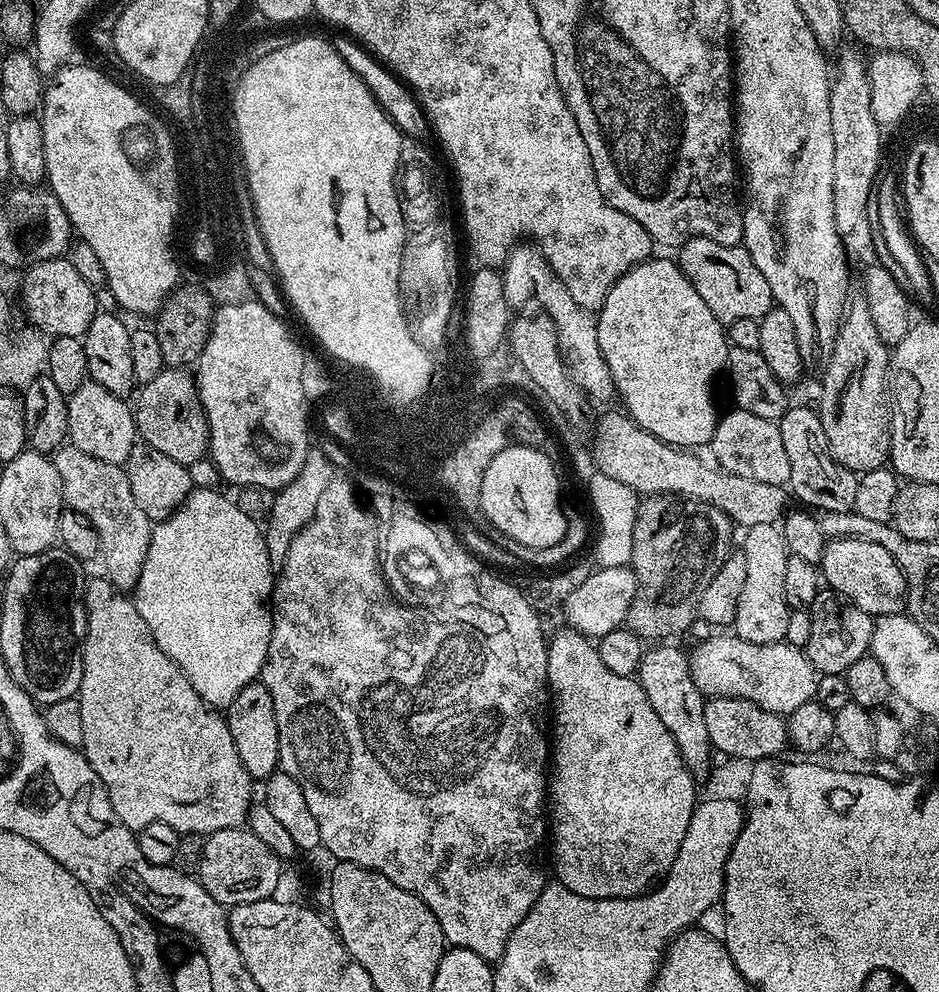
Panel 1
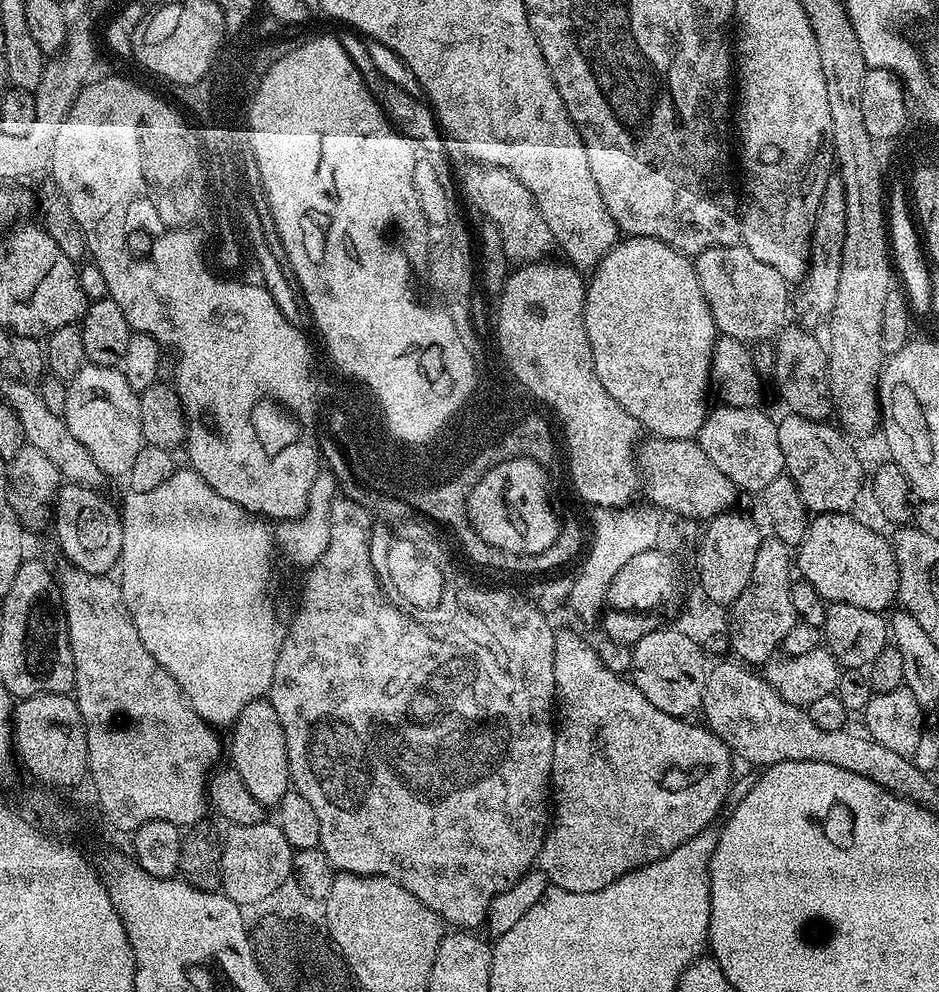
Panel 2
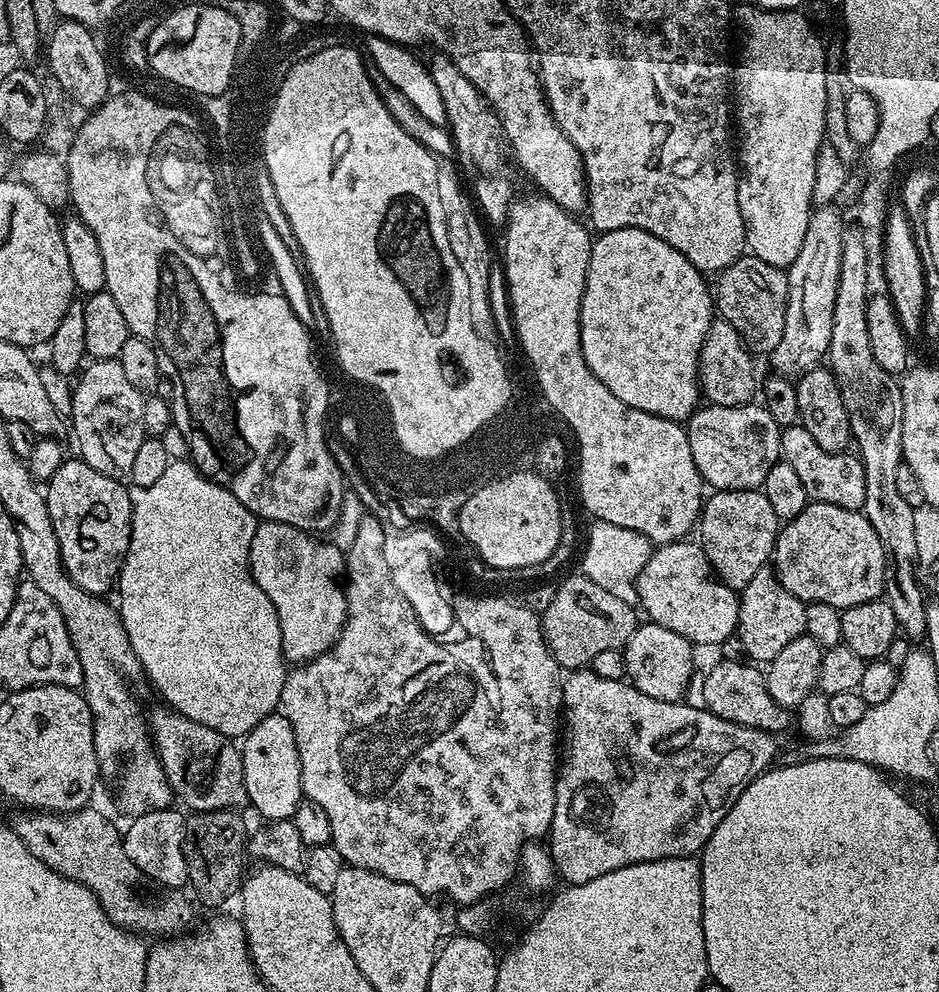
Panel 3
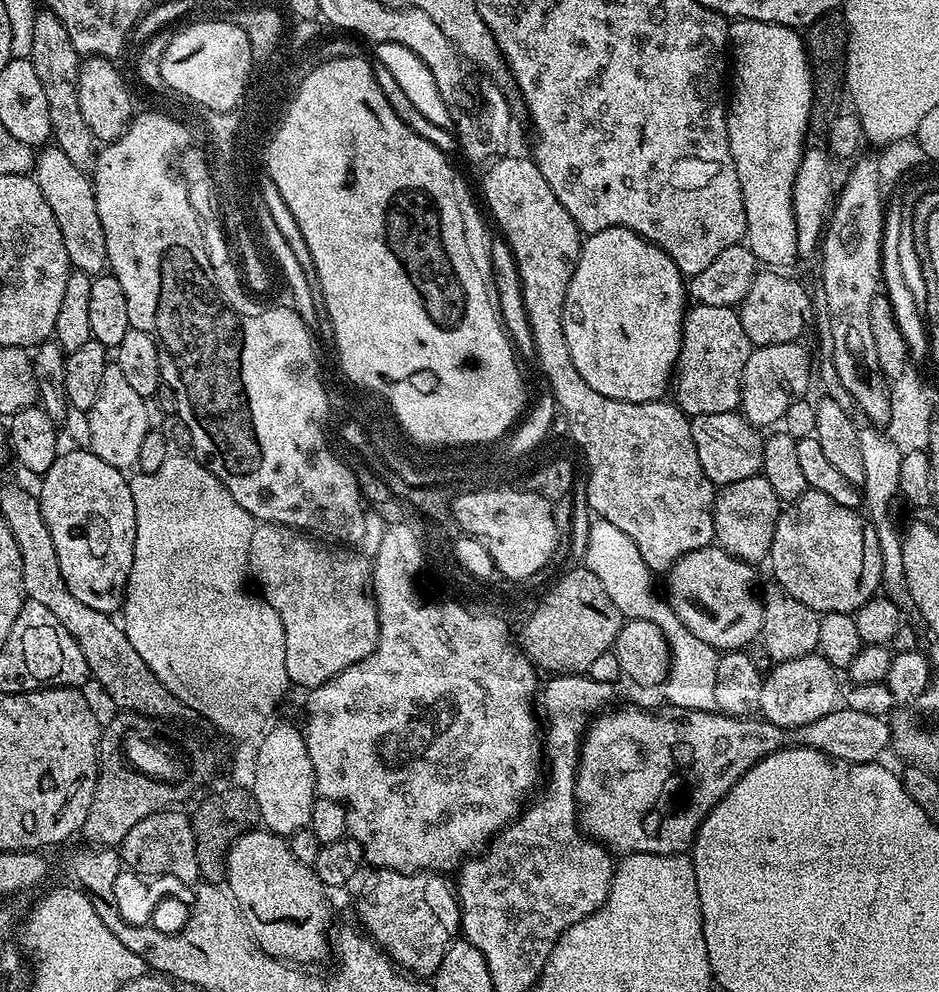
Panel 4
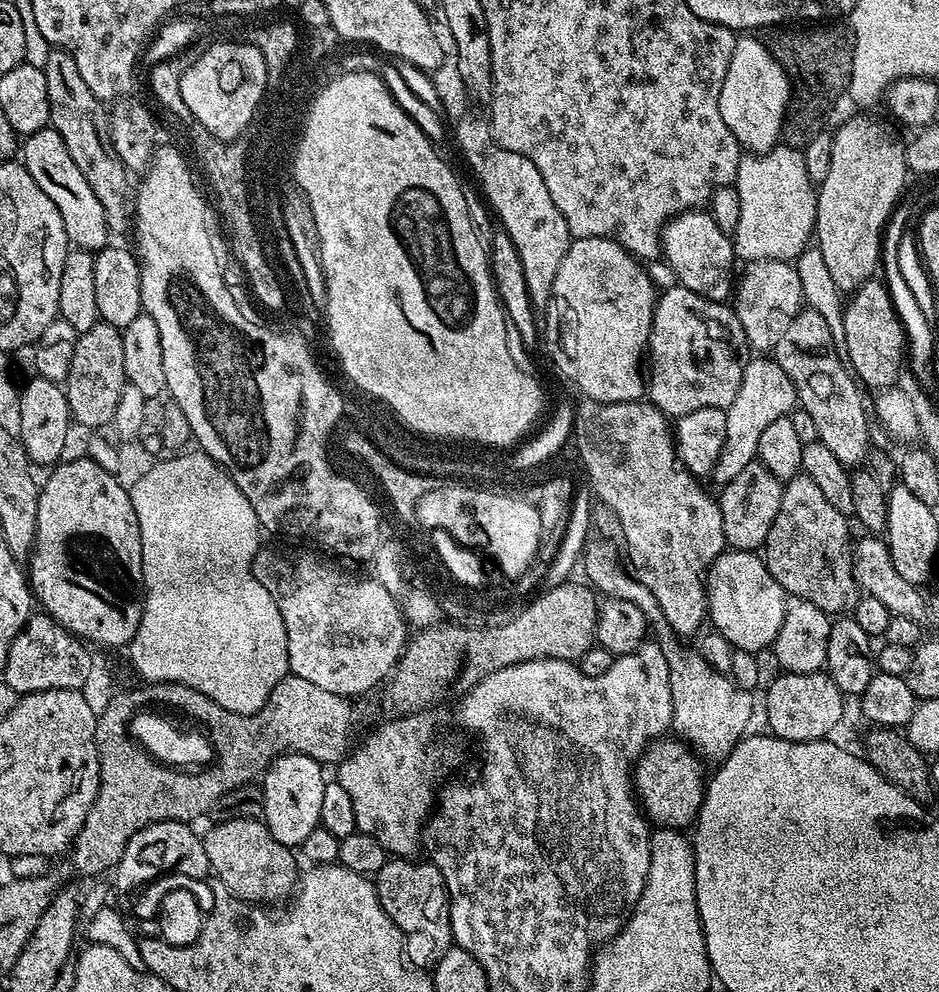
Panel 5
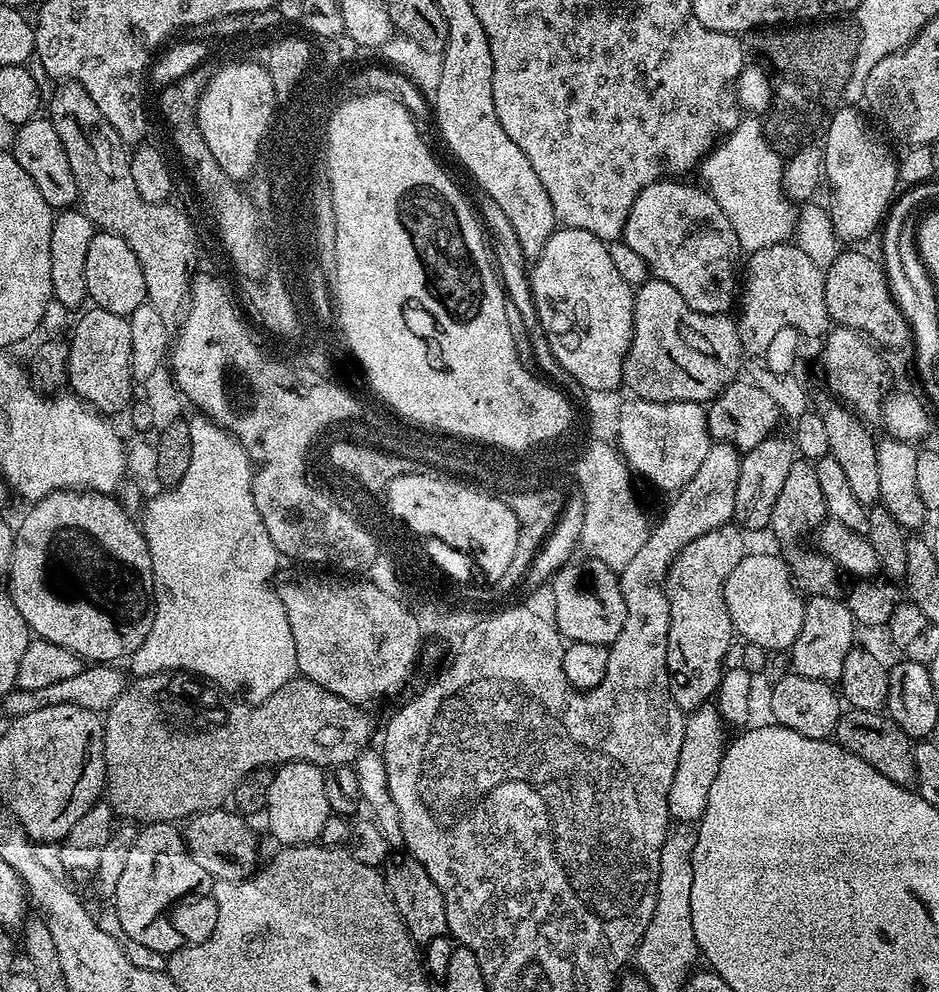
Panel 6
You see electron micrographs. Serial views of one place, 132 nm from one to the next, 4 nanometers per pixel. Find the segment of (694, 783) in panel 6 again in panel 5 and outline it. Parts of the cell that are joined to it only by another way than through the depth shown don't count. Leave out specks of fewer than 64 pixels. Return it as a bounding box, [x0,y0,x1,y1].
[582,539,752,762]

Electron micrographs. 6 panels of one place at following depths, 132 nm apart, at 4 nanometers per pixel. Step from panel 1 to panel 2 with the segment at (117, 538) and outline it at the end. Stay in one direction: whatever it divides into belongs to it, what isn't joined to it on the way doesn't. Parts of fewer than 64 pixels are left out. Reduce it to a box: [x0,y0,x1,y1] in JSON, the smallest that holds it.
[2,378,105,486]

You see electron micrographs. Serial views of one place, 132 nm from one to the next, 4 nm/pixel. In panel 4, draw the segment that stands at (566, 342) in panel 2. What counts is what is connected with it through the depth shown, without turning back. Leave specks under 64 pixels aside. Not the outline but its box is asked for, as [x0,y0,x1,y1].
[484,154,717,574]

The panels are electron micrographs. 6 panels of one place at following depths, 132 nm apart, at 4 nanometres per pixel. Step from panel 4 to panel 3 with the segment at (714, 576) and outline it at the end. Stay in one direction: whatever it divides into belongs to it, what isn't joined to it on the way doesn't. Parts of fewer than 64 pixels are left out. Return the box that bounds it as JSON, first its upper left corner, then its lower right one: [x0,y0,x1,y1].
[636,538,740,646]

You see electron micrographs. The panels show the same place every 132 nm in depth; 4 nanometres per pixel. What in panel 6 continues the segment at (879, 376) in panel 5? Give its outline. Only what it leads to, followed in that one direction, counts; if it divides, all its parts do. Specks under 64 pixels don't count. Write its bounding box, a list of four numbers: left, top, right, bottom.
[823,250,912,350]

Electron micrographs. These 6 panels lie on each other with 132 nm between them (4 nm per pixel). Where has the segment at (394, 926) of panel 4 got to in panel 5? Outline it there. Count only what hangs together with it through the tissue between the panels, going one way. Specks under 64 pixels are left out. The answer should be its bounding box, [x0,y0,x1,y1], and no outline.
[374,858,452,940]

